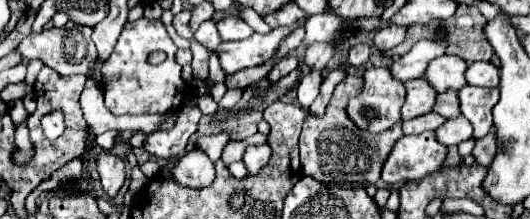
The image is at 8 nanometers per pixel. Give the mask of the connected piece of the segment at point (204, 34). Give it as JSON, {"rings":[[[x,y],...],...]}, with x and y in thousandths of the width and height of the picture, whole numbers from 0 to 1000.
{"rings":[[[402,91],[383,100],[383,110],[372,128],[372,146],[368,146],[368,183],[372,183],[375,201],[383,201],[391,228],[406,228],[406,219],[417,201],[417,174],[413,174],[413,155],[409,155],[406,100],[402,100]]]}

